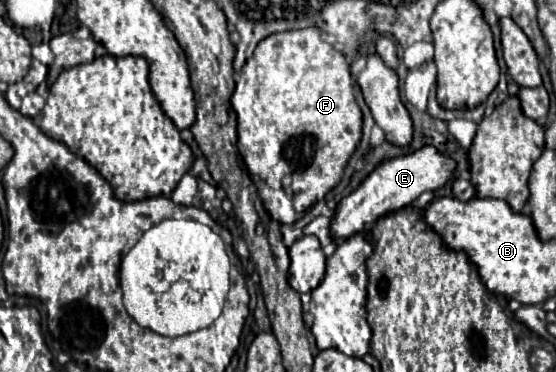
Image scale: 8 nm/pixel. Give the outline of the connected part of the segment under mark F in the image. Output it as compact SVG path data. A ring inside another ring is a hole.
M316 28L278 32L264 38L252 58L248 58L244 68L236 74L232 108L238 116L238 150L264 208L280 224L300 220L320 196L326 196L326 192L340 182L344 166L362 136L362 112L354 100L350 64L332 44L322 40ZM286 174L292 176L288 188L282 186Z

